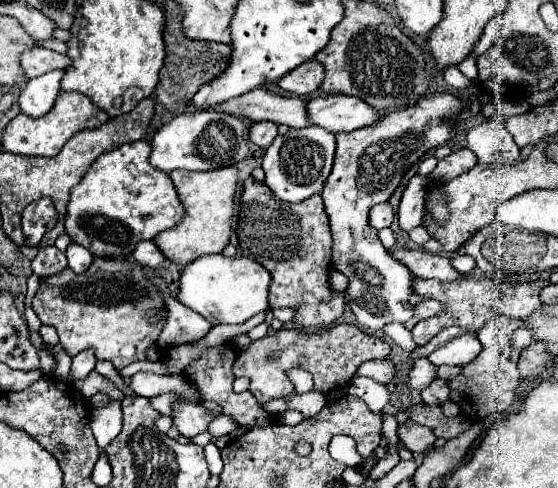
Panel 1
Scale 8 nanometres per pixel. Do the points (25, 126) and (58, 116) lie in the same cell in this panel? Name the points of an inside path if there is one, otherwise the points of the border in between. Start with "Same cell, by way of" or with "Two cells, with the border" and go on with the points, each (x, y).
Same cell, by way of (39, 132)

